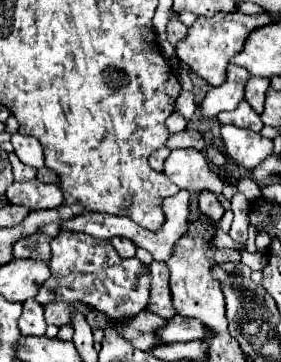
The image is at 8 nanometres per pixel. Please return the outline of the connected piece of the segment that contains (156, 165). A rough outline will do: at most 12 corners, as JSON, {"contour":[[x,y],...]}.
{"contour":[[167,148],[149,156],[151,168],[163,172],[163,162],[171,150]]}

